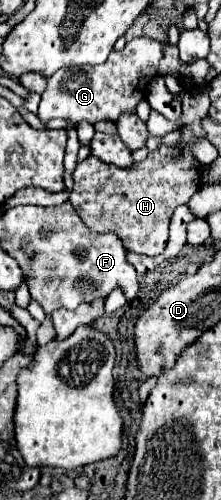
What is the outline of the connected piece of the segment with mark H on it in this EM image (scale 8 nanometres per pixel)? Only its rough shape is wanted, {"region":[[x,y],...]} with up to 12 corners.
{"region":[[182,127],[124,169],[88,155],[68,201],[126,251],[162,253],[202,185]]}

